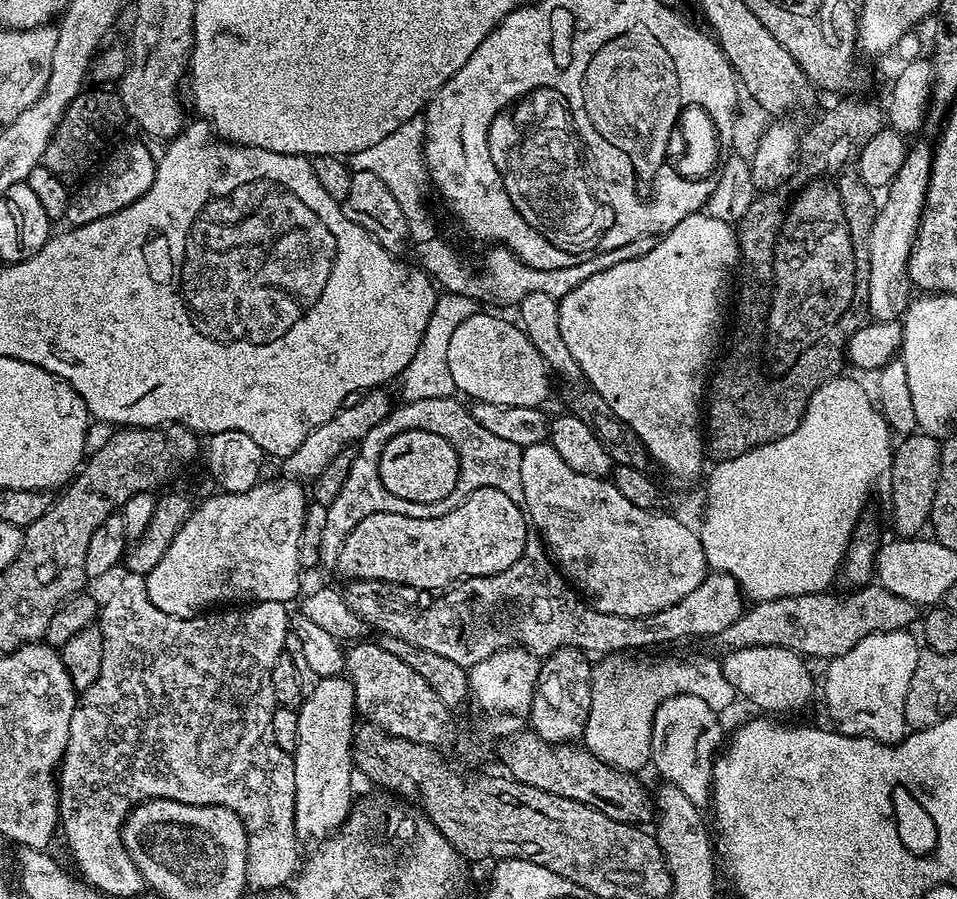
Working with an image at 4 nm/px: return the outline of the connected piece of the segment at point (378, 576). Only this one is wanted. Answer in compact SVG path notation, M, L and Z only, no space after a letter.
M483 488L465 496L461 504L452 507L450 514L442 514L442 518L406 518L406 514L401 512L370 514L368 518L358 522L358 526L354 526L354 530L350 530L350 534L344 539L334 568L335 571L340 571L348 582L381 580L415 590L444 590L473 576L493 576L495 572L514 566L514 562L522 558L529 535L530 521L525 509L516 504L514 498L502 494L502 490Z

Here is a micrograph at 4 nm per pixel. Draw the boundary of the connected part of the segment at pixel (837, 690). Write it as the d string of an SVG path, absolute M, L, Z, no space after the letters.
M908 630L870 634L866 638L862 638L862 642L858 642L858 646L854 646L854 650L846 650L846 654L836 656L834 659L827 661L825 668L828 669L824 672L824 704L828 707L828 716L833 720L831 723L834 725L835 731L846 734L847 736L865 736L883 744L896 744L904 739L906 733L909 731L908 723L906 722L906 690L910 690L910 678L914 678L914 666L918 666L918 658L922 655L921 641L915 635L912 637L912 634Z

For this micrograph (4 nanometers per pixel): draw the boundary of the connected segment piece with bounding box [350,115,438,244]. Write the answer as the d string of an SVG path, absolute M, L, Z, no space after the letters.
M423 115L410 118L410 122L402 122L394 134L386 134L382 142L374 142L367 150L358 150L350 157L350 167L353 172L369 172L378 174L390 194L398 198L398 206L402 206L402 214L406 214L412 240L416 244L427 242L438 236L436 224L428 213L428 204L424 201L424 184L429 183L428 167L424 164L424 135L426 122Z

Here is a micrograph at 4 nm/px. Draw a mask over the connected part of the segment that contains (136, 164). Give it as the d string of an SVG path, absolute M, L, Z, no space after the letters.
M143 139L140 140L132 140L129 144L122 145L120 149L117 150L116 148L103 161L102 167L91 179L81 183L75 189L74 195L68 202L66 220L69 225L75 226L86 222L94 222L98 218L114 214L118 210L130 206L130 202L142 198L142 194L146 194L146 190L150 190L150 186L154 182L154 174L156 173L157 157L154 152L152 156L151 150L143 144L145 141Z

